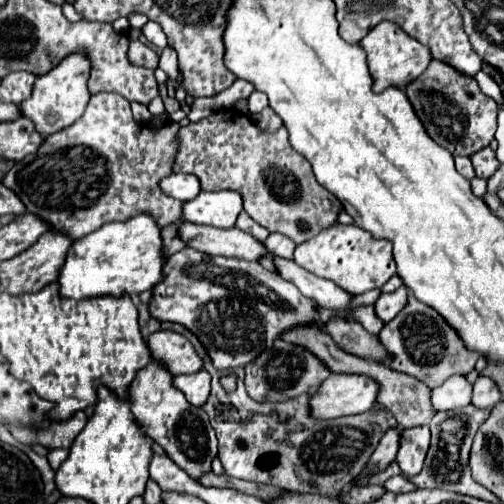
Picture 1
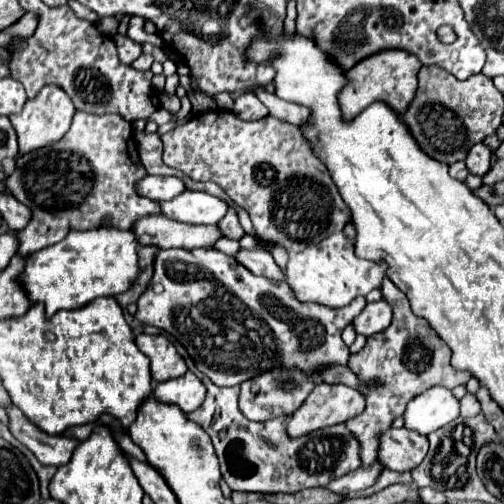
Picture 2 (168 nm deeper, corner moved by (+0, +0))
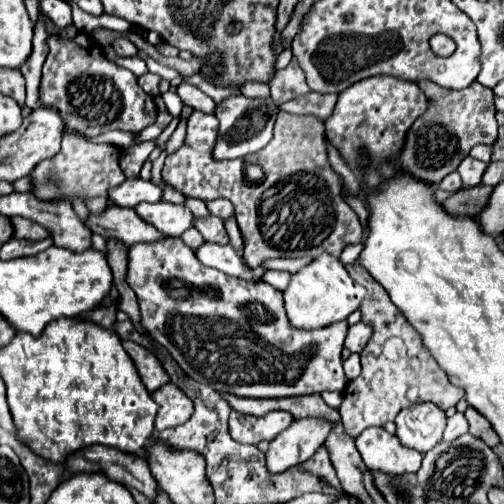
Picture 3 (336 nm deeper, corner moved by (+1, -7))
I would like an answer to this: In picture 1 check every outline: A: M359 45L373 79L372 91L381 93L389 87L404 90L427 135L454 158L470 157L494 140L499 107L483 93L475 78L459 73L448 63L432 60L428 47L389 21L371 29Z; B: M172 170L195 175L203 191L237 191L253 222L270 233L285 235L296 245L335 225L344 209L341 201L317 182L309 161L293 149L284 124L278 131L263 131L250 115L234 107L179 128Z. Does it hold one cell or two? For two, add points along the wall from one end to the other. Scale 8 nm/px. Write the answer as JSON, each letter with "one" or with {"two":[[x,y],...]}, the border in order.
{"A":{"two":[[432,60],[417,76],[404,89]]},"B":"one"}

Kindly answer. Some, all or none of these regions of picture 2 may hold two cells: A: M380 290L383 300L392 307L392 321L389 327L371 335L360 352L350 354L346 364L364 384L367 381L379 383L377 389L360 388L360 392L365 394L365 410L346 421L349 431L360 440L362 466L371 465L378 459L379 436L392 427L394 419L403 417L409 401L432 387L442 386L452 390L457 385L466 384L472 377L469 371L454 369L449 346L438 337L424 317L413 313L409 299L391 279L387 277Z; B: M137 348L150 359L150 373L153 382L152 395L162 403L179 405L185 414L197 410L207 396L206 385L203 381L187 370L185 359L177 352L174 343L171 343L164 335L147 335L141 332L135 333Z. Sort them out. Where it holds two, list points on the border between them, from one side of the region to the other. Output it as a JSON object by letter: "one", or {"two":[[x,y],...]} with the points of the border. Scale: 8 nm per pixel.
{"A":"one","B":{"two":[[187,372],[170,378],[153,385]]}}

